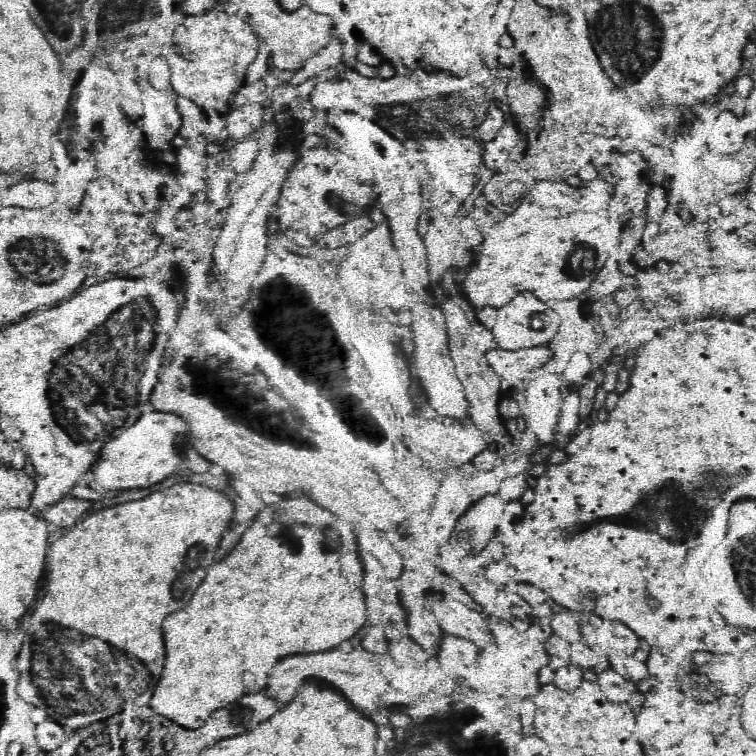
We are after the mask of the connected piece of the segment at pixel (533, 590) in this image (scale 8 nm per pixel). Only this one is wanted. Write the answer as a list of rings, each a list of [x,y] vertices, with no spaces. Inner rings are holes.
[[[527,582],[517,584],[517,594],[521,594],[521,598],[525,598],[525,602],[529,602],[531,606],[537,606],[547,600],[547,594],[543,590],[537,590],[537,586],[529,586]]]

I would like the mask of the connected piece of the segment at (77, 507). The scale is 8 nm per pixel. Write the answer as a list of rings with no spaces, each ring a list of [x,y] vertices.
[[[63,498],[57,504],[49,506],[39,514],[41,520],[47,524],[57,524],[59,528],[71,528],[75,526],[75,520],[89,512],[93,508],[93,502],[87,500],[77,500],[77,498]]]

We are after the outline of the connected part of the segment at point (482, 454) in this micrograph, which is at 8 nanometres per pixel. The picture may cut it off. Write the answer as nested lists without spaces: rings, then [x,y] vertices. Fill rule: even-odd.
[[[479,450],[475,456],[473,456],[473,460],[471,460],[479,470],[489,470],[497,460],[495,460],[495,456],[489,452],[489,450]]]

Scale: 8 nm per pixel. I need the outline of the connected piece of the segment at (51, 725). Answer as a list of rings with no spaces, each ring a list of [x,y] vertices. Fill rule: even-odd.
[[[45,720],[37,726],[37,748],[41,752],[55,752],[63,742],[67,730],[53,720]]]

